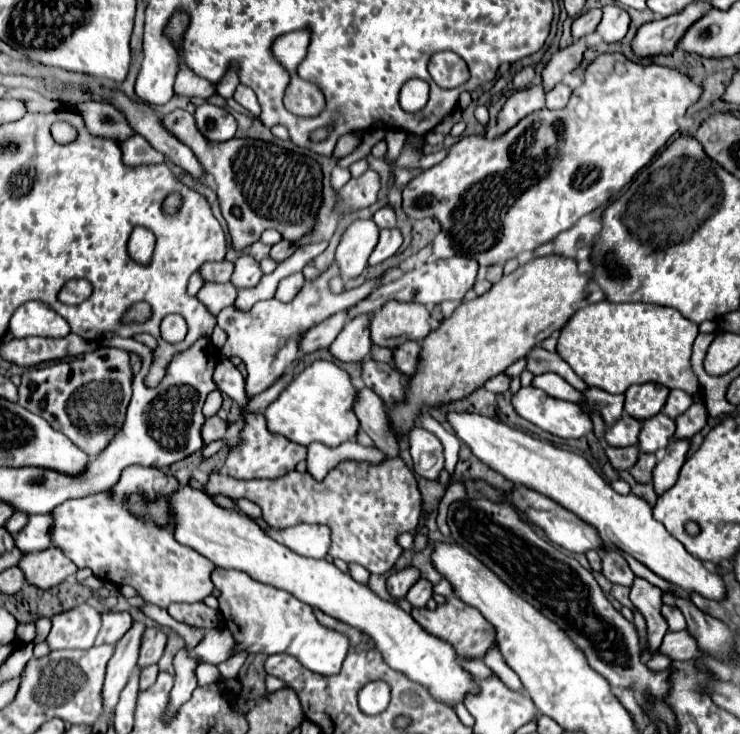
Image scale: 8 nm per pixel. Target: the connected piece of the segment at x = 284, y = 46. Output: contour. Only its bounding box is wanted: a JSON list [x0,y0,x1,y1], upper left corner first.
[272,29,310,75]

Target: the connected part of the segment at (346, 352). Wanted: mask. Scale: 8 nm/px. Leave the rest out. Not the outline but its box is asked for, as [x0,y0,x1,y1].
[330,313,372,363]

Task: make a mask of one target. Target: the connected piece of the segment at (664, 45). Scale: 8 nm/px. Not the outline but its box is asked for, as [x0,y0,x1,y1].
[632,1,712,57]

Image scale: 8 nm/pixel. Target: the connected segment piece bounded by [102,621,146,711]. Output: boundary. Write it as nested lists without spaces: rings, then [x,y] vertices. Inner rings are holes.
[[[134,621],[134,625],[128,629],[128,633],[116,643],[116,651],[112,659],[108,661],[106,669],[106,681],[104,681],[104,709],[110,711],[116,707],[120,691],[128,683],[134,667],[138,665],[138,653],[140,653],[140,643],[142,635],[146,631],[146,625],[142,621]]]

